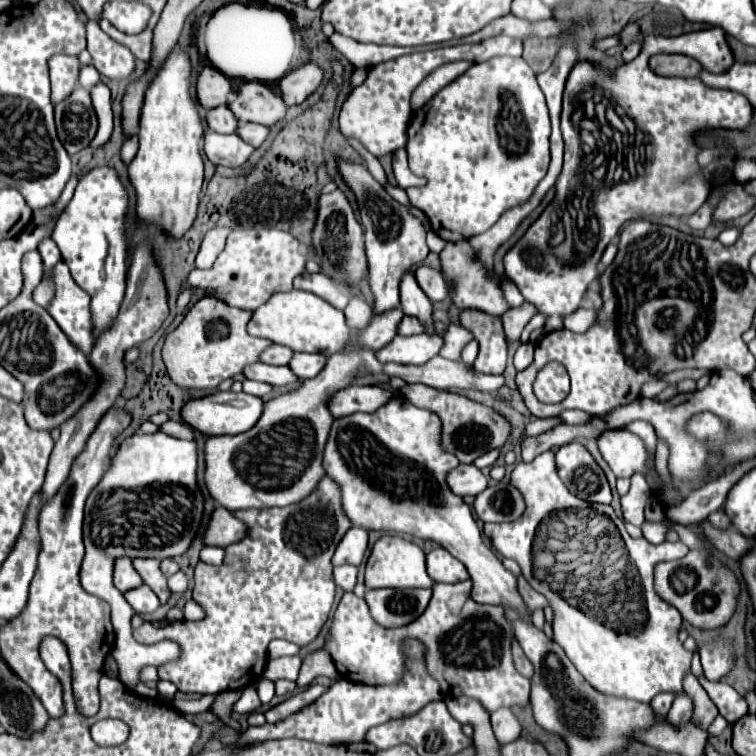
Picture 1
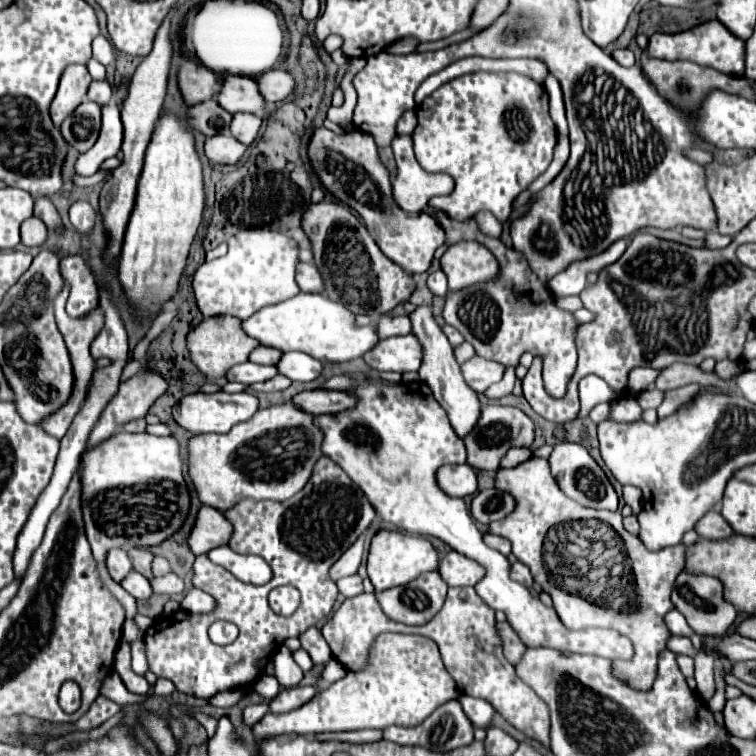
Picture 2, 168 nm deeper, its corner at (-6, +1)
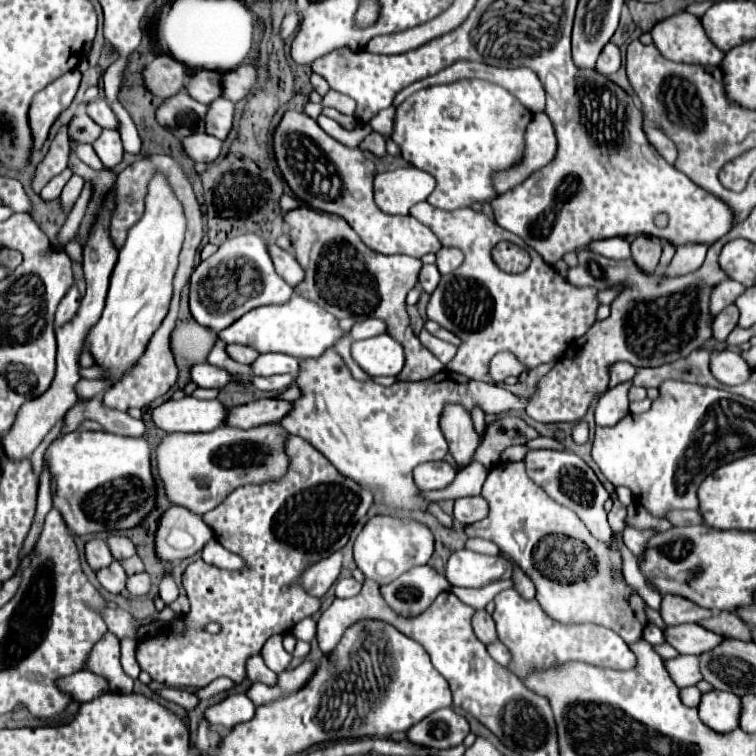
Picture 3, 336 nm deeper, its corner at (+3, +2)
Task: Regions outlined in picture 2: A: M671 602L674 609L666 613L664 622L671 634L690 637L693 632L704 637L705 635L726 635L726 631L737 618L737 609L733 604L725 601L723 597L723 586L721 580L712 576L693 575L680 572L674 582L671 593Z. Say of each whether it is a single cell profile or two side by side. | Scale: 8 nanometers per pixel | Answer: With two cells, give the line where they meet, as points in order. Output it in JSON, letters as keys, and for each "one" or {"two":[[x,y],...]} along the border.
{"A":{"two":[[674,609],[677,609],[682,614],[687,625],[693,631]]}}

